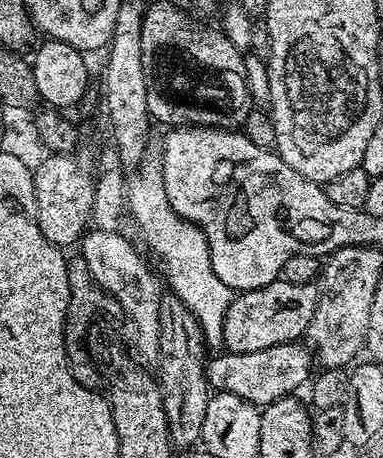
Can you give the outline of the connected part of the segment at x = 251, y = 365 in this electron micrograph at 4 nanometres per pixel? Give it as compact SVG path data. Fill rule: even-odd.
M291 341L278 347L266 347L262 351L220 351L217 357L212 355L207 358L206 372L208 384L215 392L238 395L238 399L246 399L251 405L263 407L272 405L283 397L293 396L300 391L296 389L303 385L305 388L313 372L312 365L314 366L314 354L311 348L300 341Z

